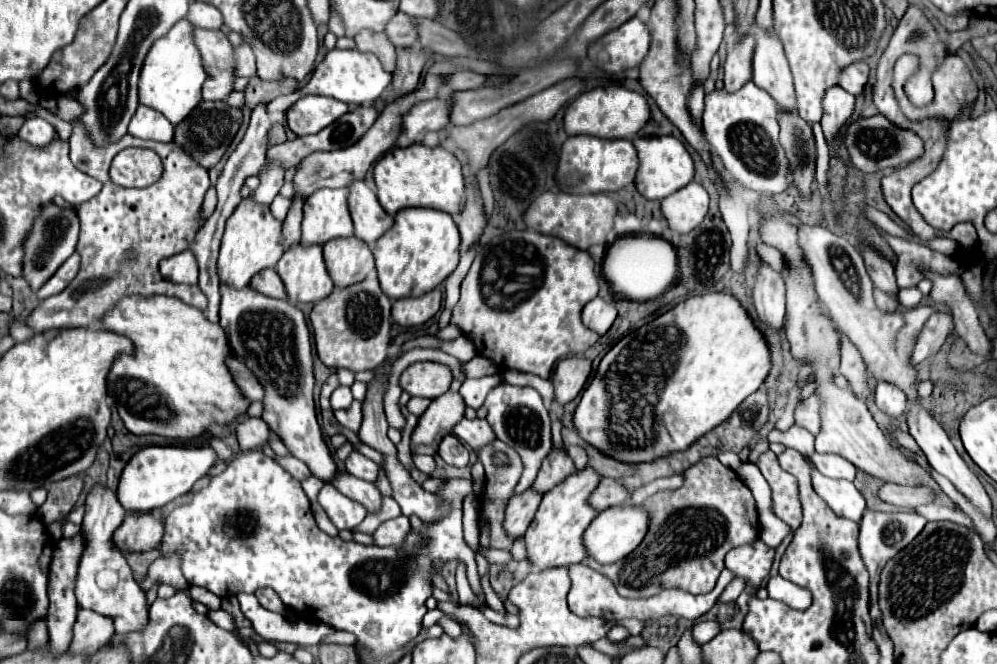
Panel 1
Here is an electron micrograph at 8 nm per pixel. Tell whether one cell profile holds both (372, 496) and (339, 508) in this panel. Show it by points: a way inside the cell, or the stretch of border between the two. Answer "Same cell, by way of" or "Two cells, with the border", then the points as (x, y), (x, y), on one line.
Two cells, with the border (327, 481), (341, 493), (342, 497), (361, 502), (369, 513)

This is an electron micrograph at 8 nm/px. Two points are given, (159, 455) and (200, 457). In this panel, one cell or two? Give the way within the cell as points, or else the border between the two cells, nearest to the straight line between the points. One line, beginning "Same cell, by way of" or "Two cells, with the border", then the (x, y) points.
Same cell, by way of (177, 461)

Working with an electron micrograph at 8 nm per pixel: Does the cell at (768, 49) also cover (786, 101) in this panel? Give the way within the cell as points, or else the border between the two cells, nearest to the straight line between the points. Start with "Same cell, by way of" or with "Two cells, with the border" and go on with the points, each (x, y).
Same cell, by way of (781, 84)

